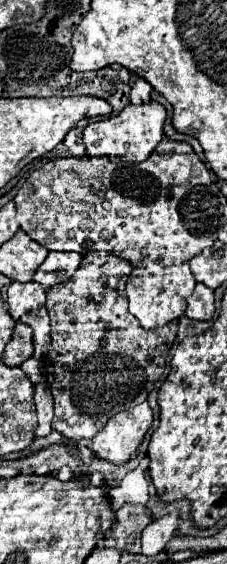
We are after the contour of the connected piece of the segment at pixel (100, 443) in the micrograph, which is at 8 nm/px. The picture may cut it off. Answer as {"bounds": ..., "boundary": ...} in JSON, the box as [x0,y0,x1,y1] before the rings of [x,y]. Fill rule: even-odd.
{"bounds":[91,402,153,464],"boundary":[[[149,402],[137,404],[131,410],[123,410],[113,416],[105,428],[91,440],[95,456],[105,458],[113,464],[127,462],[139,448],[147,428],[153,422],[153,410]]]}

